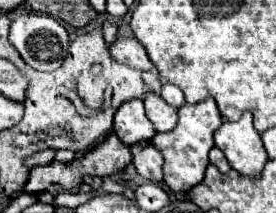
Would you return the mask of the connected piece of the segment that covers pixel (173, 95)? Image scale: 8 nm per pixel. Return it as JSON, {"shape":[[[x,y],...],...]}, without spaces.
{"shape":[[[163,84],[161,96],[163,96],[163,100],[165,100],[169,106],[175,106],[175,108],[181,108],[181,106],[185,104],[183,92],[181,92],[177,86],[173,86],[173,84]]]}

